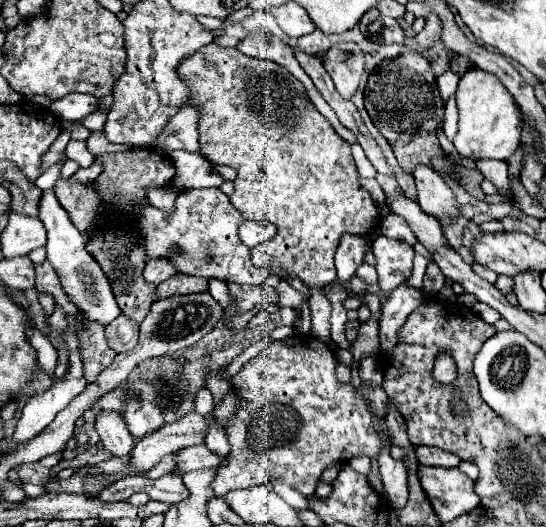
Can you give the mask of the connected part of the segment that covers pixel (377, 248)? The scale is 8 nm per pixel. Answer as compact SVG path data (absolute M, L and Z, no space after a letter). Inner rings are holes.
M379 236L373 240L371 250L375 254L376 271L378 274L379 286L383 292L380 299L381 308L388 300L388 288L394 288L394 276L397 279L407 280L413 274L413 248L405 242L391 240L385 236Z

